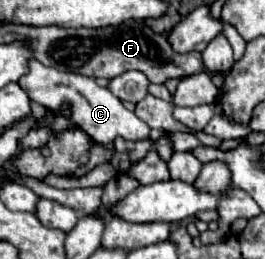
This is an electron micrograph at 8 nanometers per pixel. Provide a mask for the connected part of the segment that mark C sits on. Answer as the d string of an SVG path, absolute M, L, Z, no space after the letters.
M35 58L29 62L29 72L23 74L23 78L17 80L27 94L31 94L31 100L43 104L47 110L59 110L59 106L67 106L71 112L71 120L77 122L79 128L83 128L95 142L103 144L105 148L113 148L115 136L123 136L125 140L145 140L149 138L149 126L139 120L131 110L127 110L119 98L115 98L107 88L101 88L93 78L51 70L49 66L43 66Z

